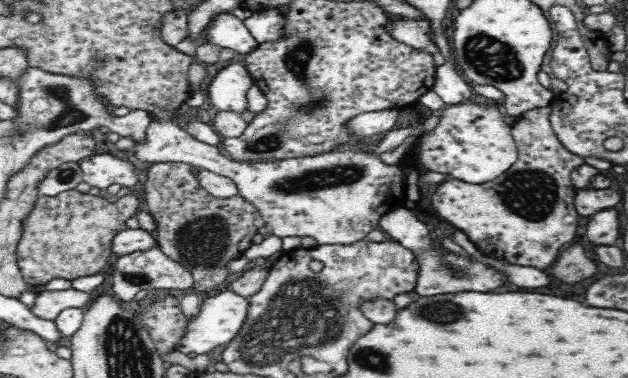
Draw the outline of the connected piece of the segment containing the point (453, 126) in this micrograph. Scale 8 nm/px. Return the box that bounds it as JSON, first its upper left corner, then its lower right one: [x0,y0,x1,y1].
[417,103,518,183]

